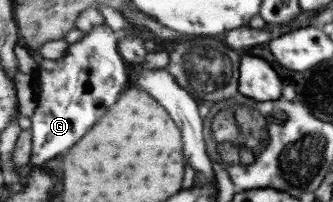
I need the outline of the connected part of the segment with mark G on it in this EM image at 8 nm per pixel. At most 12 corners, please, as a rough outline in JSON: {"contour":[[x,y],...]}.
{"contour":[[107,24],[41,59],[30,166],[69,151],[128,89]]}

